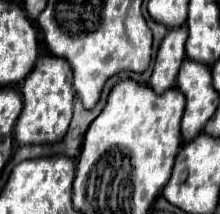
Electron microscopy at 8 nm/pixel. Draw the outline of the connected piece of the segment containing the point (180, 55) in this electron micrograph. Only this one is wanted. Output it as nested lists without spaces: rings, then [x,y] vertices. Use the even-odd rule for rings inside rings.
[[[170,28],[168,34],[164,36],[158,54],[156,54],[156,62],[154,62],[154,70],[152,70],[152,78],[150,78],[150,86],[162,94],[164,90],[172,88],[176,82],[176,74],[178,68],[182,64],[182,60],[186,58],[186,28]]]

